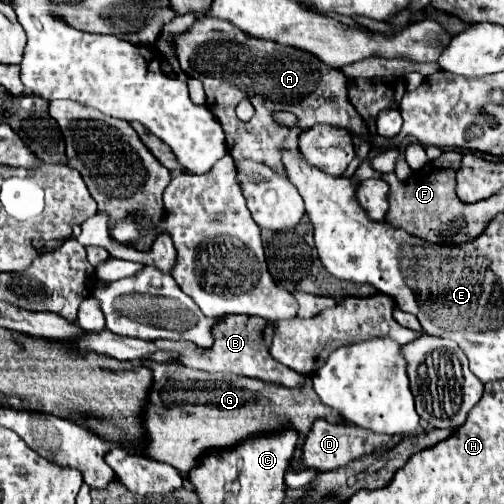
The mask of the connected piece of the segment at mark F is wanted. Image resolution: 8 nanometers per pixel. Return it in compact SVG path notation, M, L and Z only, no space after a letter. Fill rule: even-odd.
M446 150L438 160L428 162L424 168L412 172L412 176L404 182L388 182L388 212L386 222L410 232L412 236L418 236L426 242L466 242L480 236L488 224L498 212L496 206L492 206L492 200L484 200L478 204L462 204L454 192L454 170L458 168L458 162L462 160L460 152ZM440 166L452 166L452 168L440 168Z

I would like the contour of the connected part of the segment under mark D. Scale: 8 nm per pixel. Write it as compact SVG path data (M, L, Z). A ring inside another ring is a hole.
M316 420L304 444L304 464L320 472L326 472L326 470L340 468L342 464L348 464L358 456L364 456L366 452L378 452L382 448L390 448L390 444L392 444L392 438L386 434L374 434L354 424L330 424L326 420Z

